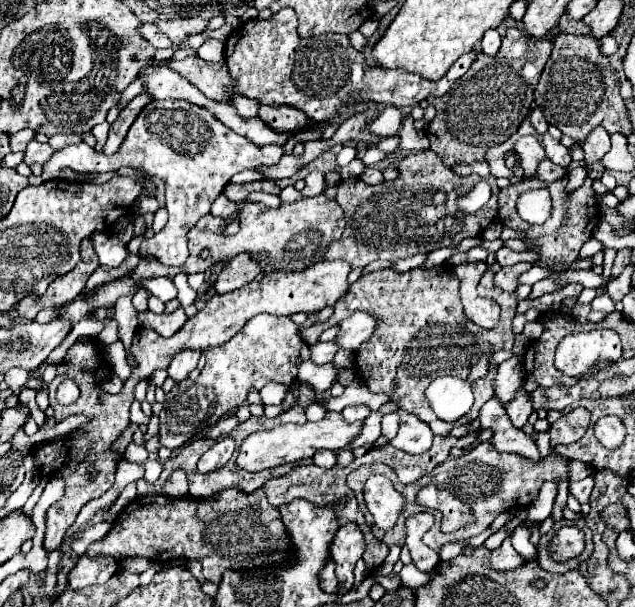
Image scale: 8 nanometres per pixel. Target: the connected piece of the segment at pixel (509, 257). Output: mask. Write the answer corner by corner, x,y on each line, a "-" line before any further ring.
502,247
496,252
496,260
502,266
512,266
519,262
530,262
534,264
539,258
537,252
515,252
507,247

